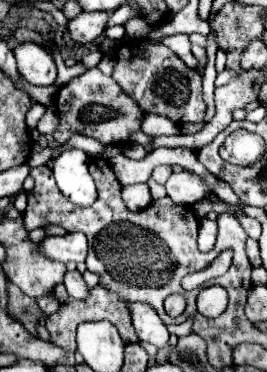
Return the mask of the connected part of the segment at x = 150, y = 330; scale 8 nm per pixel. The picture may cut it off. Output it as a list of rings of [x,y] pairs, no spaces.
[[[136,302],[136,304],[128,304],[128,308],[132,312],[134,330],[142,342],[148,342],[156,348],[168,346],[170,334],[168,334],[164,322],[160,320],[160,316],[156,314],[156,310],[152,306]]]

